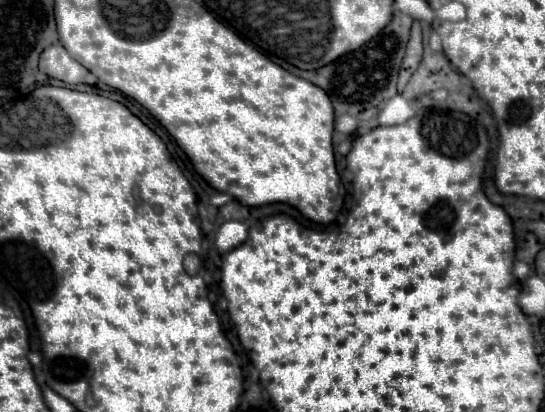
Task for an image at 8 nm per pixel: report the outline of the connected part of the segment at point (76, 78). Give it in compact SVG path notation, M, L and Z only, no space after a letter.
M60 44L44 48L44 52L40 54L38 70L48 78L66 84L96 84L96 78L82 64L78 64Z

